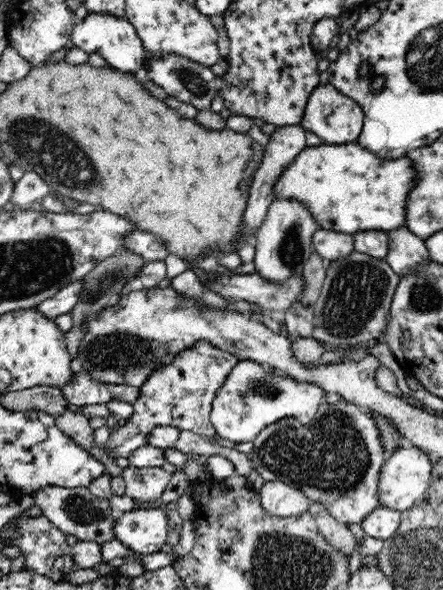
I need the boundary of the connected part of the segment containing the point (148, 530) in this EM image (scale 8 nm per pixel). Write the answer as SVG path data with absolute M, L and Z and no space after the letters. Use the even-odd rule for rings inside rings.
M138 507L116 515L113 533L134 553L155 554L167 544L168 519L158 508Z

